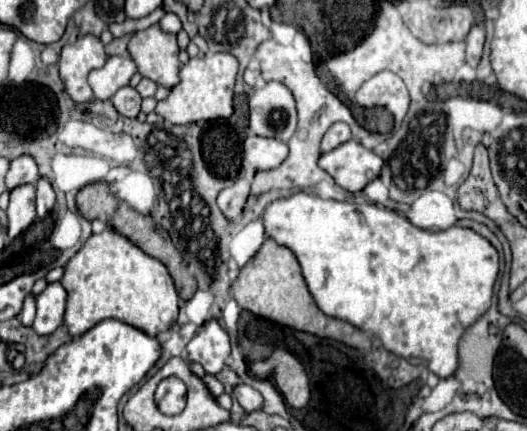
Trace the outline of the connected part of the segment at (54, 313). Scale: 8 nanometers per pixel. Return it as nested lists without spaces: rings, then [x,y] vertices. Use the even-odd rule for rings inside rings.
[[[49,282],[47,288],[37,296],[37,316],[33,322],[37,334],[47,336],[55,332],[57,326],[63,324],[65,302],[67,302],[67,290],[63,288],[63,284]]]

